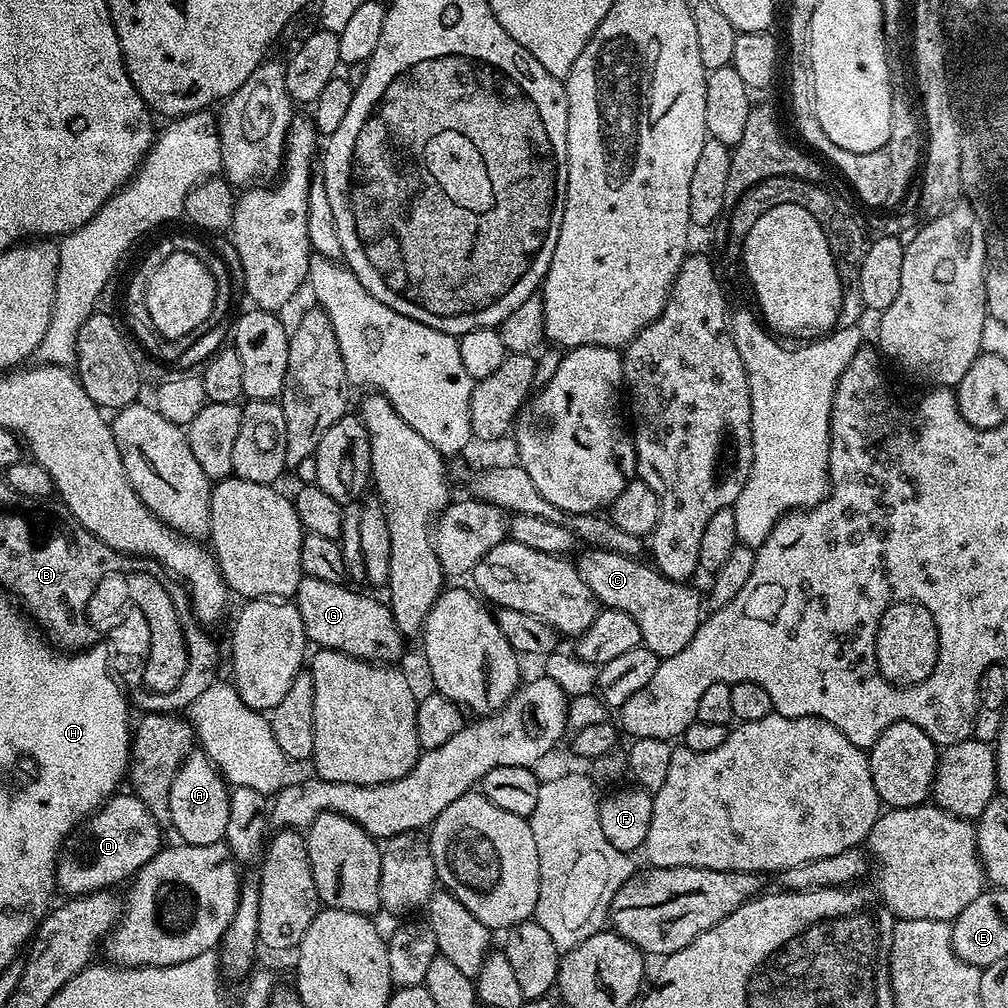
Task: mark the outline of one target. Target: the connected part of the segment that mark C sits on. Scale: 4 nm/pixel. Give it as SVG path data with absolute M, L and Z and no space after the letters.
M588 548L576 560L579 576L590 586L596 601L603 607L624 610L635 622L641 636L643 647L648 648L660 659L672 657L688 646L697 633L702 619L700 610L704 607L693 585L685 581L668 579L648 562L633 556L614 554L604 548Z

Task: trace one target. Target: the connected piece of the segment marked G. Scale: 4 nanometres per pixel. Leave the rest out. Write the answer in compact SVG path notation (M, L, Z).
M301 575L294 603L298 614L302 614L304 632L317 649L329 648L359 660L391 665L403 654L406 644L406 638L394 622L392 611L383 599L363 596L348 587L347 583L322 582L322 578Z

